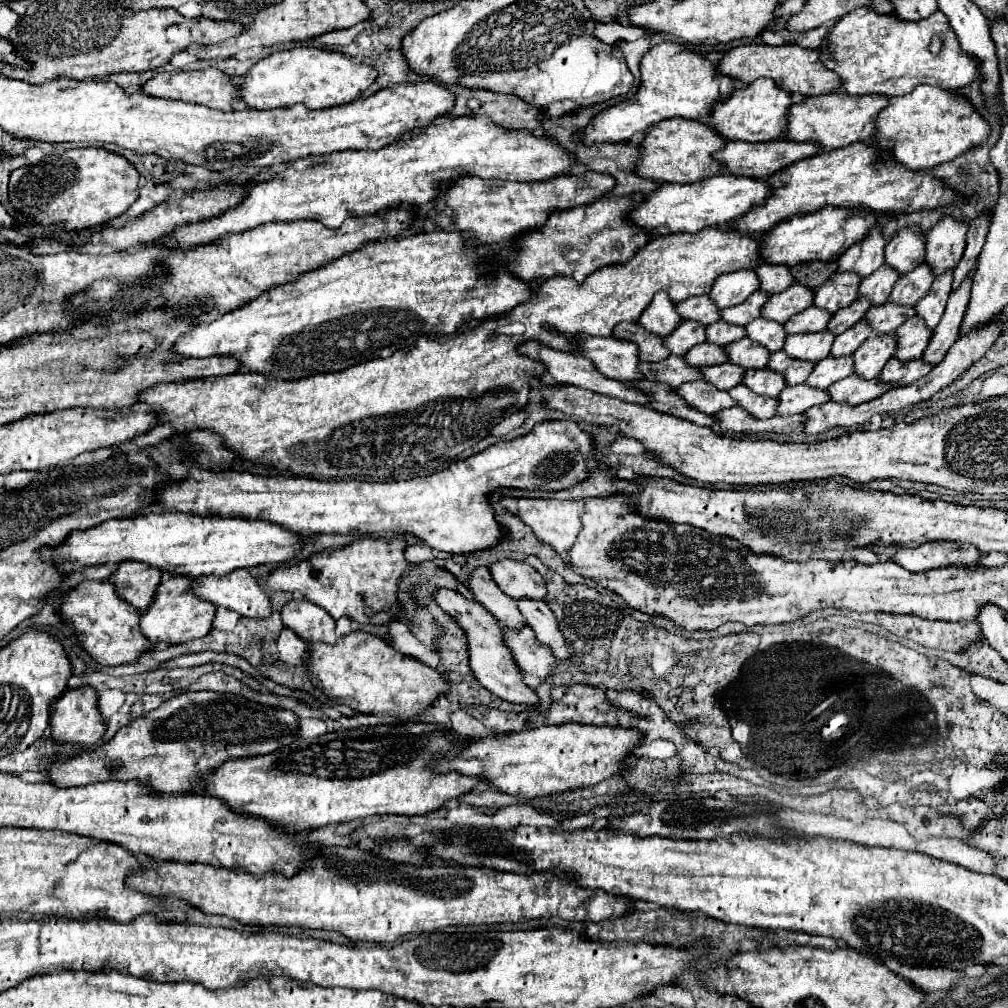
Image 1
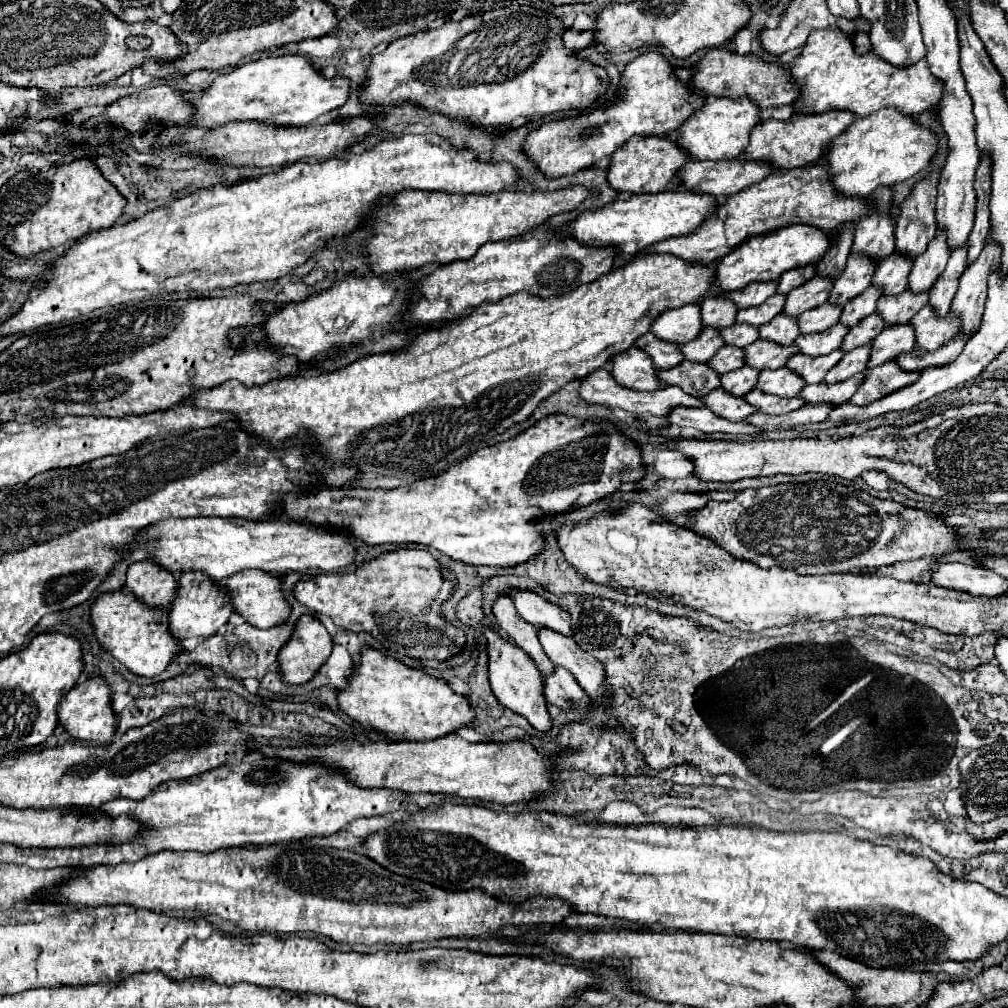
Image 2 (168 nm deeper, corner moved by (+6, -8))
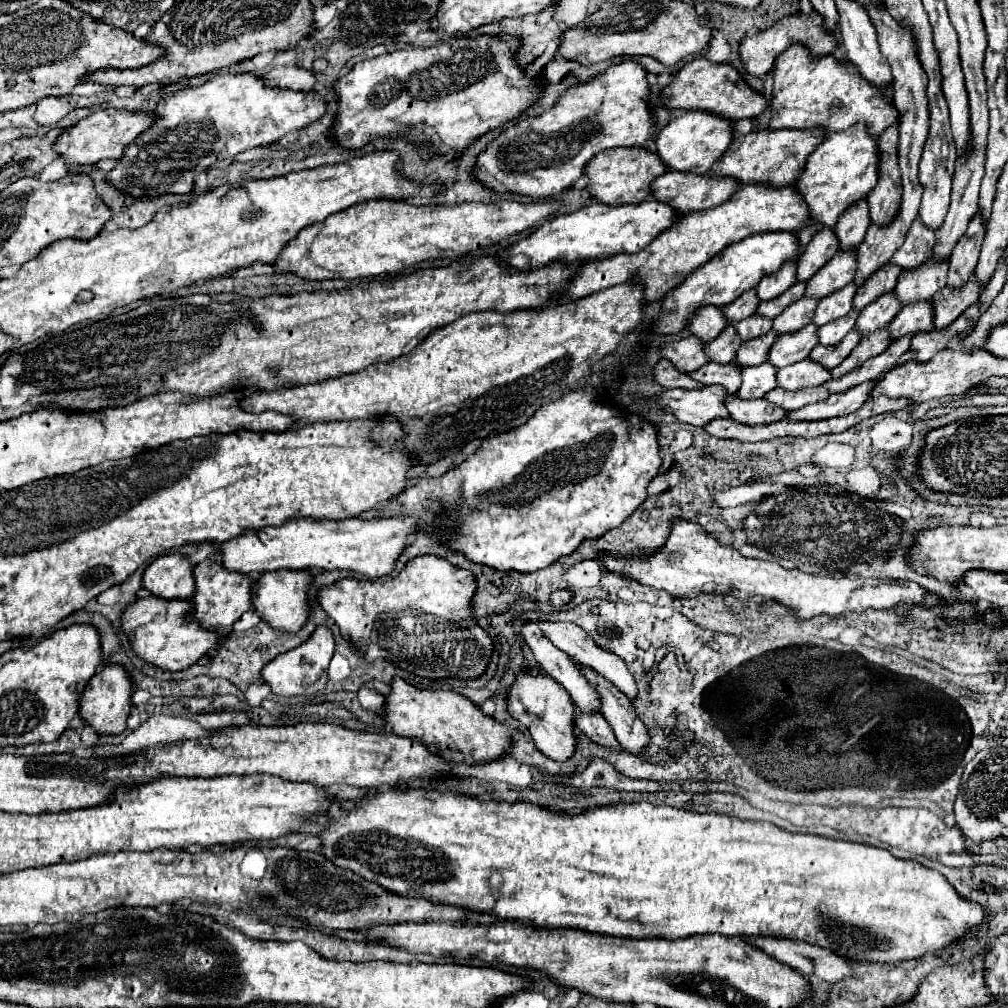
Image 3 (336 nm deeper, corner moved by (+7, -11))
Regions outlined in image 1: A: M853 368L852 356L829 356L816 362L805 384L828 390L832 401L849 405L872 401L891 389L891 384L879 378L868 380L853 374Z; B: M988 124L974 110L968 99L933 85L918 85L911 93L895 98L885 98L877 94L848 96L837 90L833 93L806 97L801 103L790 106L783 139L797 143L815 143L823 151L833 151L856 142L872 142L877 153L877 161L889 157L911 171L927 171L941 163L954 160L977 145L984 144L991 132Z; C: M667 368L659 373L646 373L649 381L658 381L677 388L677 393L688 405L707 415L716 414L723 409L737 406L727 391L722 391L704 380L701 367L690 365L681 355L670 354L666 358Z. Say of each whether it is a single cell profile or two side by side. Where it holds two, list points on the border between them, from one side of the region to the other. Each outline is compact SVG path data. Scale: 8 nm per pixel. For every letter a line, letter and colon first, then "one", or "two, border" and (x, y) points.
A: two, border (852, 374), (836, 380), (827, 389)
B: two, border (889, 98), (887, 104), (873, 119), (872, 126), (874, 131), (872, 141)
C: two, border (703, 379), (684, 382), (677, 388)

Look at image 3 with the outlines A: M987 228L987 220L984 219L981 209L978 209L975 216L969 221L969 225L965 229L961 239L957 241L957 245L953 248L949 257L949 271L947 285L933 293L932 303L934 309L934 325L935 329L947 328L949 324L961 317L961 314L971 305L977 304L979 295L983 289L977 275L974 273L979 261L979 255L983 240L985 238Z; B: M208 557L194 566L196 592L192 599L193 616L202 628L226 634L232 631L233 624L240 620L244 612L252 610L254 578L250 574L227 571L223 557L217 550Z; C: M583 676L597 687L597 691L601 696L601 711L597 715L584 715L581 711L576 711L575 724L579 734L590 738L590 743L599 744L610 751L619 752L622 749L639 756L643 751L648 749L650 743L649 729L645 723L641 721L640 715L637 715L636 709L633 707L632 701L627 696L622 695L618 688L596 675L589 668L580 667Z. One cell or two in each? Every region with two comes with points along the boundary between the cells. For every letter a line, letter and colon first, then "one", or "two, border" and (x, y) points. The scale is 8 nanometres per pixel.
A: two, border (974, 273), (959, 287), (947, 285)
B: one
C: two, border (600, 713), (610, 726), (622, 748)

